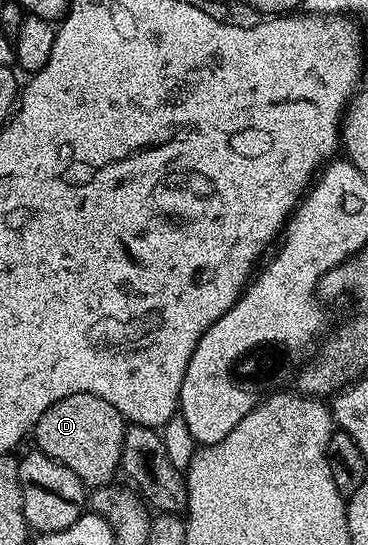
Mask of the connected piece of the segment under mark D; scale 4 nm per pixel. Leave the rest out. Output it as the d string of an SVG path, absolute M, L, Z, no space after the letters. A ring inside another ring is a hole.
M72 394L63 396L39 416L32 437L37 438L36 449L40 453L63 464L63 468L71 468L86 488L100 488L110 485L113 473L118 473L126 425L123 415L107 400L94 394Z

